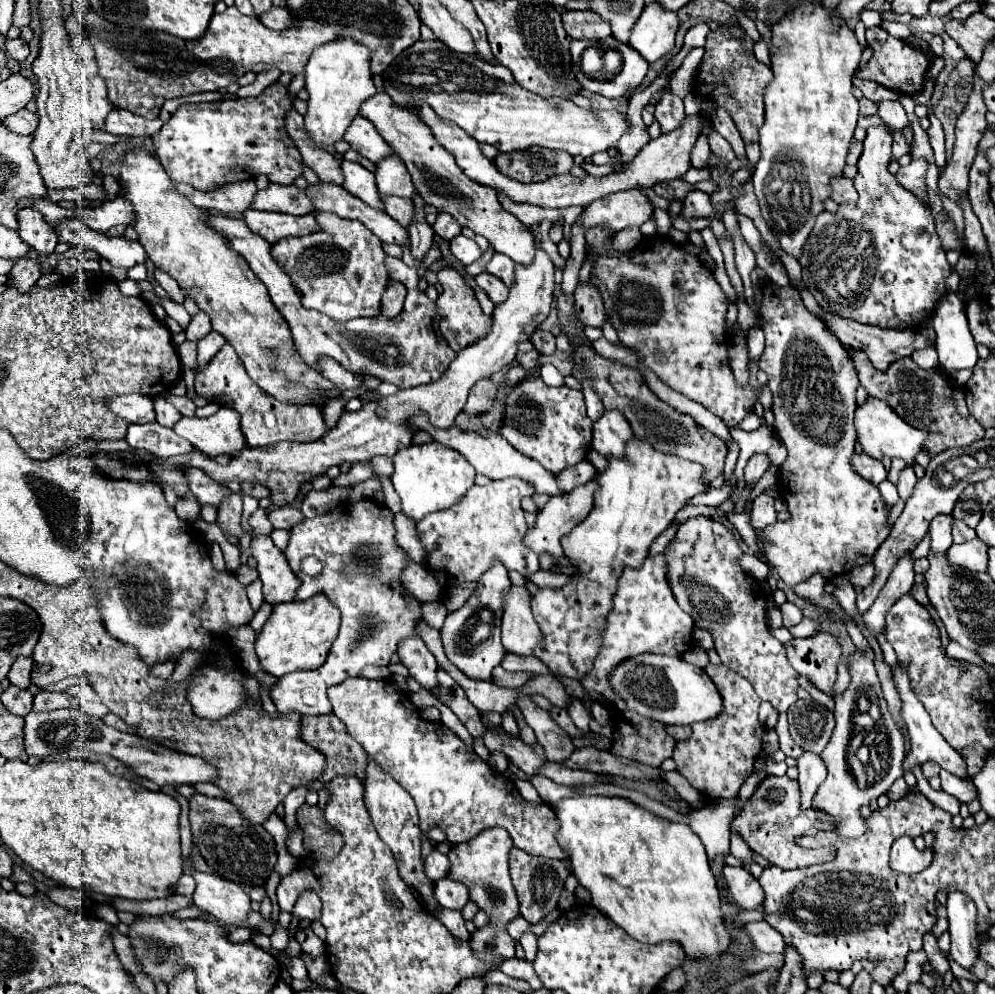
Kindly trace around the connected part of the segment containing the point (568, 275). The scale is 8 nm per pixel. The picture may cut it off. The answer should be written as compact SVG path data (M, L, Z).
M579 218L572 226L571 254L566 260L566 266L563 271L561 288L565 294L572 295L578 285L579 271L586 258L586 240L583 231L579 225Z

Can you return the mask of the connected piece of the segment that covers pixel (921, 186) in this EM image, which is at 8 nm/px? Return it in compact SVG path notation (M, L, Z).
M911 159L911 163L907 167L901 167L897 171L897 181L899 181L899 185L903 185L907 191L911 191L915 197L919 197L929 207L927 185L925 185L927 169L929 169L927 159Z

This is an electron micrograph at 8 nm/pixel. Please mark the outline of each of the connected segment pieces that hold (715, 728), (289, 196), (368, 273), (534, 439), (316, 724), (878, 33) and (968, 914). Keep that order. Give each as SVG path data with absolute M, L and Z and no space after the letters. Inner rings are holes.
M709 663L705 671L723 697L723 711L715 719L691 725L693 735L687 741L679 741L675 745L673 759L677 763L677 771L699 793L713 799L733 799L737 797L743 781L753 773L753 763L763 751L765 729L757 719L761 699L755 693L753 685L745 677L731 671L727 665Z
M271 183L267 189L259 189L249 209L277 211L287 215L305 215L313 211L307 197L303 197L303 191L299 191L295 185L277 185L277 183Z
M315 213L321 221L319 233L305 237L287 237L271 247L283 271L291 277L305 309L317 309L333 321L347 323L359 317L381 313L381 295L389 281L385 251L379 237L361 221L341 219L333 213Z
M531 349L529 353L517 353L517 363L527 371L527 379L517 383L515 389L505 397L505 413L503 413L503 425L499 429L499 433L523 455L537 459L545 469L549 469L551 473L561 473L565 467L571 467L575 463L579 463L581 459L585 459L587 451L591 449L591 419L587 417L585 411L585 401L583 401L583 393L579 389L571 389L571 387L549 387L543 383L543 379L539 377L539 353L535 349Z
M333 713L329 715L311 715L311 717L303 717L303 741L307 741L309 745L313 745L315 749L319 749L325 759L327 759L327 767L323 771L323 777L319 777L321 783L331 781L337 775L347 775L347 773L355 773L359 779L365 777L365 761L367 761L367 753L363 753L363 747L347 733L345 723L335 717Z
M873 27L873 29L867 29L867 43L873 51L873 57L869 59L863 68L859 68L857 76L863 80L875 81L887 89L893 89L893 91L901 91L903 95L915 95L917 91L921 91L923 87L923 81L925 81L925 73L929 69L929 59L925 53L917 51L917 49L911 49L905 41L899 41L899 39L893 39L887 31L883 31L881 27Z
M963 891L949 893L947 899L949 933L951 933L951 957L965 969L977 961L977 907Z

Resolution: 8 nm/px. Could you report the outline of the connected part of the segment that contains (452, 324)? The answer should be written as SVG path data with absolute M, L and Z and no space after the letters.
M441 267L435 273L443 287L443 293L437 299L437 313L441 315L441 335L445 337L445 341L449 343L449 347L453 351L465 349L467 345L471 345L471 341L475 337L479 337L479 333L487 333L487 325L491 325L491 319L487 315L483 315L483 311L475 299L475 293L469 289L465 279L453 267Z

